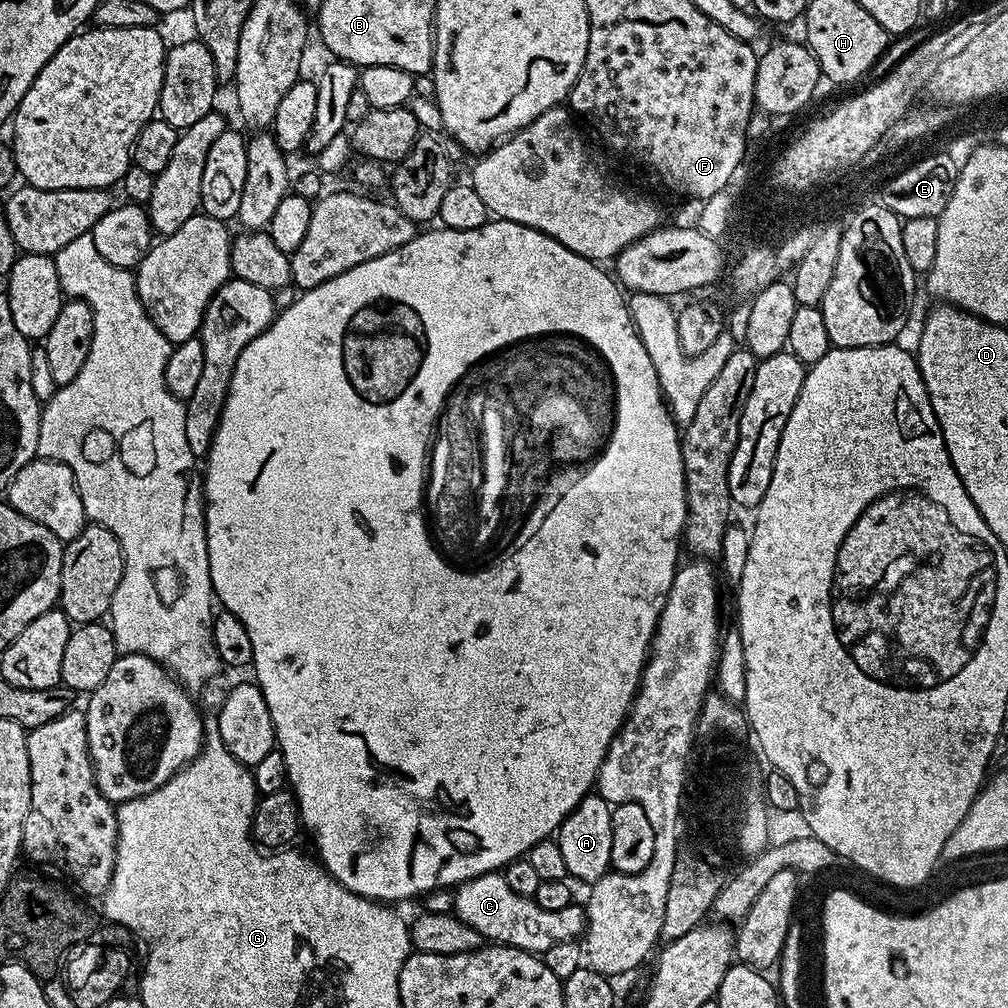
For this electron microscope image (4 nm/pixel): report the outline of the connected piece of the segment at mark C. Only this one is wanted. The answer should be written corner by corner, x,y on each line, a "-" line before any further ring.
487,872
455,889
452,897
454,915
474,926
480,936
488,942
508,944
518,950
543,954
558,942
576,940
583,937
586,927
586,912
579,903
573,902
562,910
542,910
535,899
514,894
510,882
500,872

